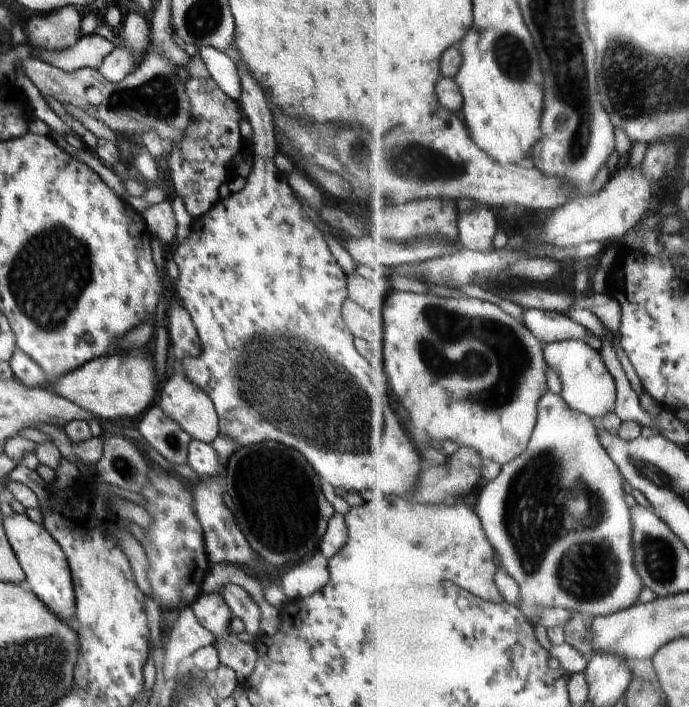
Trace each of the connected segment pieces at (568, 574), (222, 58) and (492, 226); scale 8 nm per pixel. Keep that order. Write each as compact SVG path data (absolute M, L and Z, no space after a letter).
M552 389L548 391L545 398L541 400L541 407L538 410L539 420L537 430L534 431L528 450L521 454L512 463L503 465L503 471L496 480L485 481L486 488L482 494L482 500L478 502L478 513L481 516L486 534L493 541L494 548L497 549L498 560L502 566L518 581L522 590L522 602L520 608L522 612L534 623L540 621L542 608L560 606L568 610L581 613L590 618L597 616L612 616L636 606L640 600L640 594L646 587L642 580L641 573L637 568L637 549L634 548L634 524L636 524L633 508L626 502L626 492L624 491L625 474L618 466L617 461L610 456L609 449L602 444L600 427L597 425L599 420L594 419L588 414L578 412L572 408L561 394L554 394Z
M207 46L198 47L198 56L208 68L210 76L232 100L238 101L242 94L240 76L237 65L228 54Z
M477 204L460 214L460 243L475 251L493 250L498 234L498 218L486 204Z

